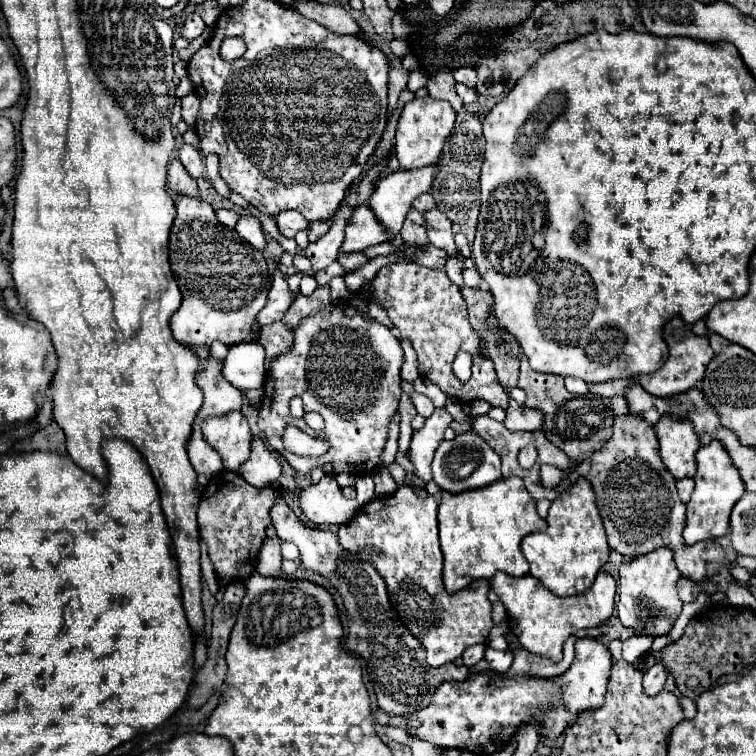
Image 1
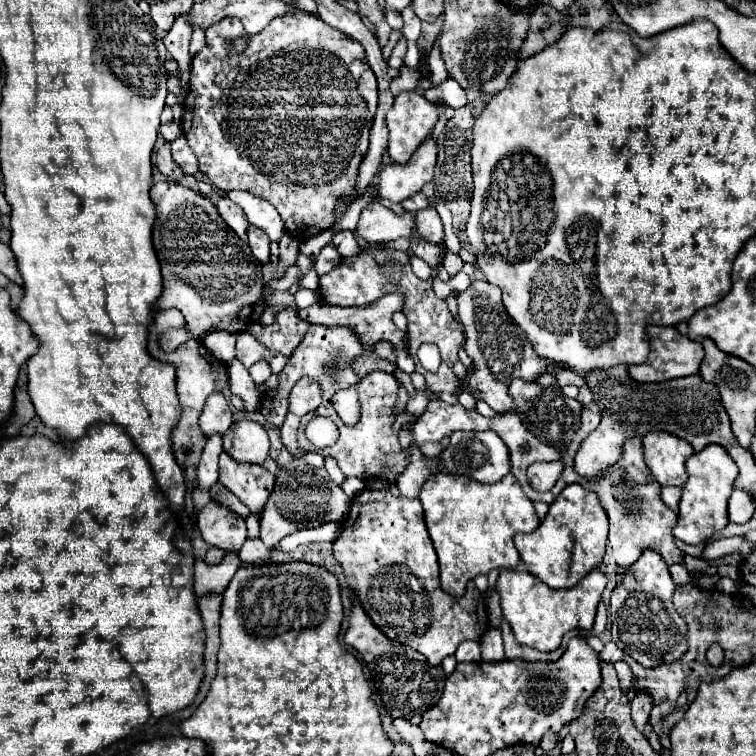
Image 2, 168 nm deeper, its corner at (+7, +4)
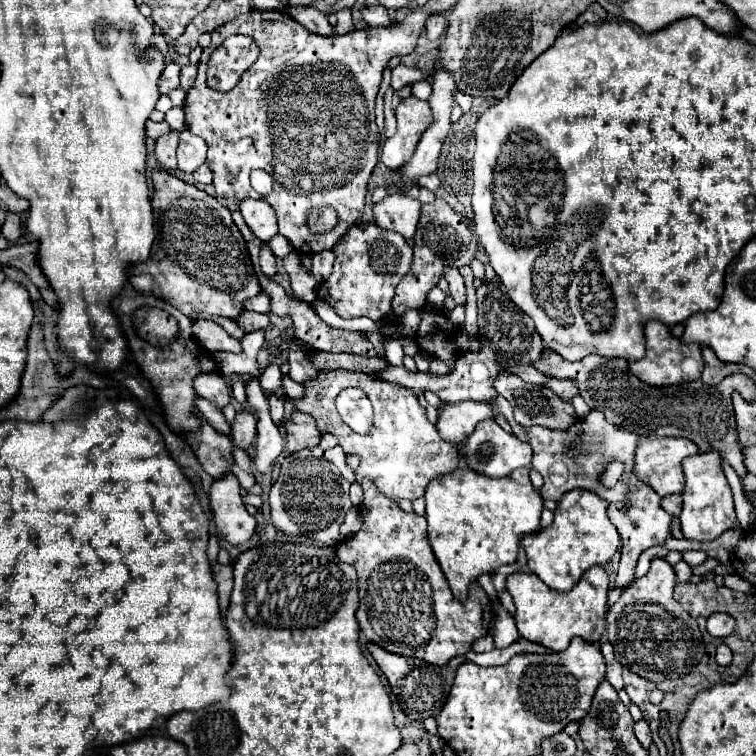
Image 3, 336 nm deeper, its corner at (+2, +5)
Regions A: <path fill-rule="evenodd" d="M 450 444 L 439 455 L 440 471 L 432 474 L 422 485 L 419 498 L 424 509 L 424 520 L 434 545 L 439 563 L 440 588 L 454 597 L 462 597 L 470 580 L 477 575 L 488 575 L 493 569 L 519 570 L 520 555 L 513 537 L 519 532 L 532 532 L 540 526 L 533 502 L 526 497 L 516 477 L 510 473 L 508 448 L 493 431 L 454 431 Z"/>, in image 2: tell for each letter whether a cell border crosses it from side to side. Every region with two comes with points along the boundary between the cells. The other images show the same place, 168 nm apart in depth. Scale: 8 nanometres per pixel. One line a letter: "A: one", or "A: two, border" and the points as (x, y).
A: two, border (440, 471), (475, 478), (486, 483), (500, 480), (509, 473)

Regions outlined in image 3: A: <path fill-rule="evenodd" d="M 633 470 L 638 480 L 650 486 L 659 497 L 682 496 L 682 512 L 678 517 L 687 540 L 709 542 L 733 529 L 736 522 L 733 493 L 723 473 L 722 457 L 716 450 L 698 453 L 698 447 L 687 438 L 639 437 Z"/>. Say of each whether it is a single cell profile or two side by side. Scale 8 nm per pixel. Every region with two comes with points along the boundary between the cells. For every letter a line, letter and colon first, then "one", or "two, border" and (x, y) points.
A: two, border (698, 453), (686, 456), (681, 461), (685, 482), (680, 495)

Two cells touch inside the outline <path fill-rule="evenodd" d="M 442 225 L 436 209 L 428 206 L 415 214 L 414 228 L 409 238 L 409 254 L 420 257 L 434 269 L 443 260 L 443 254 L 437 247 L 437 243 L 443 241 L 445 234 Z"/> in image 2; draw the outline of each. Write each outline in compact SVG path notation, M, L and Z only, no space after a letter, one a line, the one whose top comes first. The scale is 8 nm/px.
M428 206L426 209L417 211L414 218L414 227L425 241L432 244L441 243L444 237L444 228L442 226L440 215L436 209Z
M415 227L410 234L409 239L409 254L420 257L420 259L426 261L426 263L428 263L428 265L434 269L437 267L437 264L441 263L443 260L443 254L441 254L440 248L437 247L437 244L432 244L428 241L425 241L425 239L420 236L418 230L416 230Z

